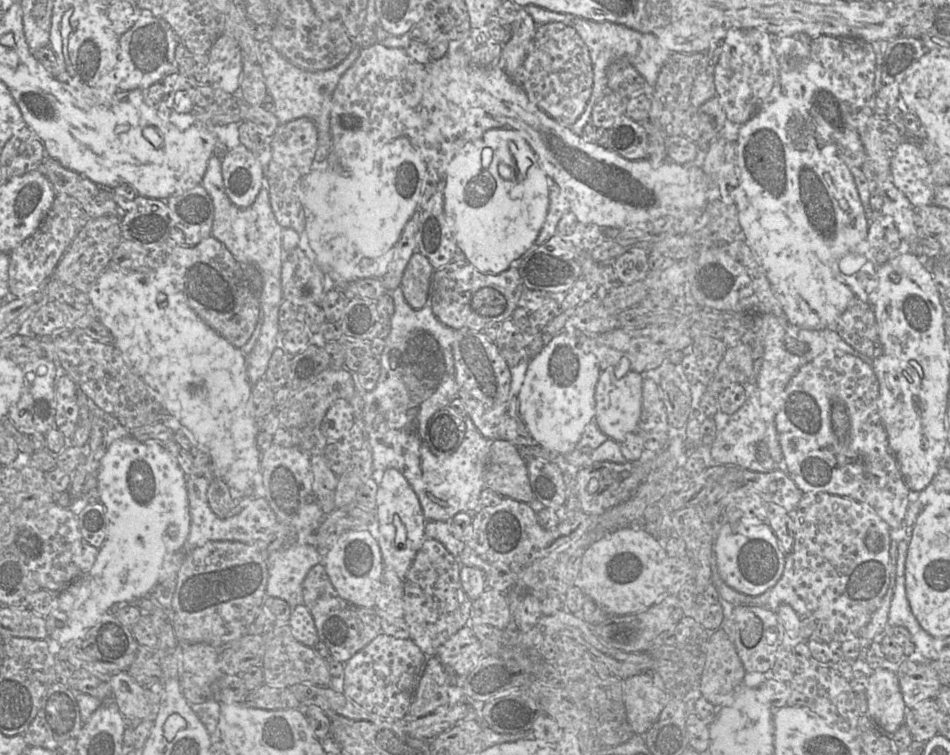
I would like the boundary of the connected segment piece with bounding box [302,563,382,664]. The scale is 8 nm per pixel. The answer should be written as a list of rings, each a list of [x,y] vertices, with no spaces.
[[[322,563],[310,569],[302,585],[303,604],[311,613],[319,640],[324,642],[329,655],[346,663],[358,651],[376,638],[381,631],[381,620],[375,608],[358,607],[343,600],[334,589]]]

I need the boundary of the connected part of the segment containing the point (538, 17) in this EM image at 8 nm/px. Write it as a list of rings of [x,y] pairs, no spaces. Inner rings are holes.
[[[528,5],[525,9],[537,25],[560,22],[574,28],[588,48],[592,61],[594,80],[592,94],[587,106],[578,120],[571,126],[572,131],[579,136],[582,135],[585,125],[590,122],[592,110],[596,103],[608,93],[607,68],[612,63],[627,61],[634,66],[648,83],[650,95],[650,90],[656,84],[662,66],[670,57],[671,52],[663,47],[660,41],[652,34],[640,33],[615,23],[596,22],[571,14],[556,13],[536,5]]]

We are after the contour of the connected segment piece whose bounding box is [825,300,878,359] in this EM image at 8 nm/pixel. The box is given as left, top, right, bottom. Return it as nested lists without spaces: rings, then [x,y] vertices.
[[[855,300],[836,320],[836,322],[833,324],[832,328],[825,328],[825,329],[833,329],[836,331],[839,336],[853,349],[856,351],[864,354],[865,356],[874,359],[875,356],[875,348],[876,348],[876,342],[878,340],[878,329],[875,319],[875,314],[873,311],[873,308],[870,303],[863,302],[860,300]]]

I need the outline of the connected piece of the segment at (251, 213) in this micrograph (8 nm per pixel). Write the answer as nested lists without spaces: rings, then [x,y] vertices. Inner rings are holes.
[[[212,155],[209,159],[201,185],[210,196],[213,205],[211,236],[220,241],[244,267],[255,267],[262,278],[262,287],[258,292],[262,327],[254,347],[246,355],[247,375],[253,387],[256,382],[264,378],[272,353],[281,344],[278,313],[284,300],[281,286],[283,228],[278,224],[272,211],[266,184],[248,207],[238,207],[230,201],[223,184],[221,159],[217,156]]]

